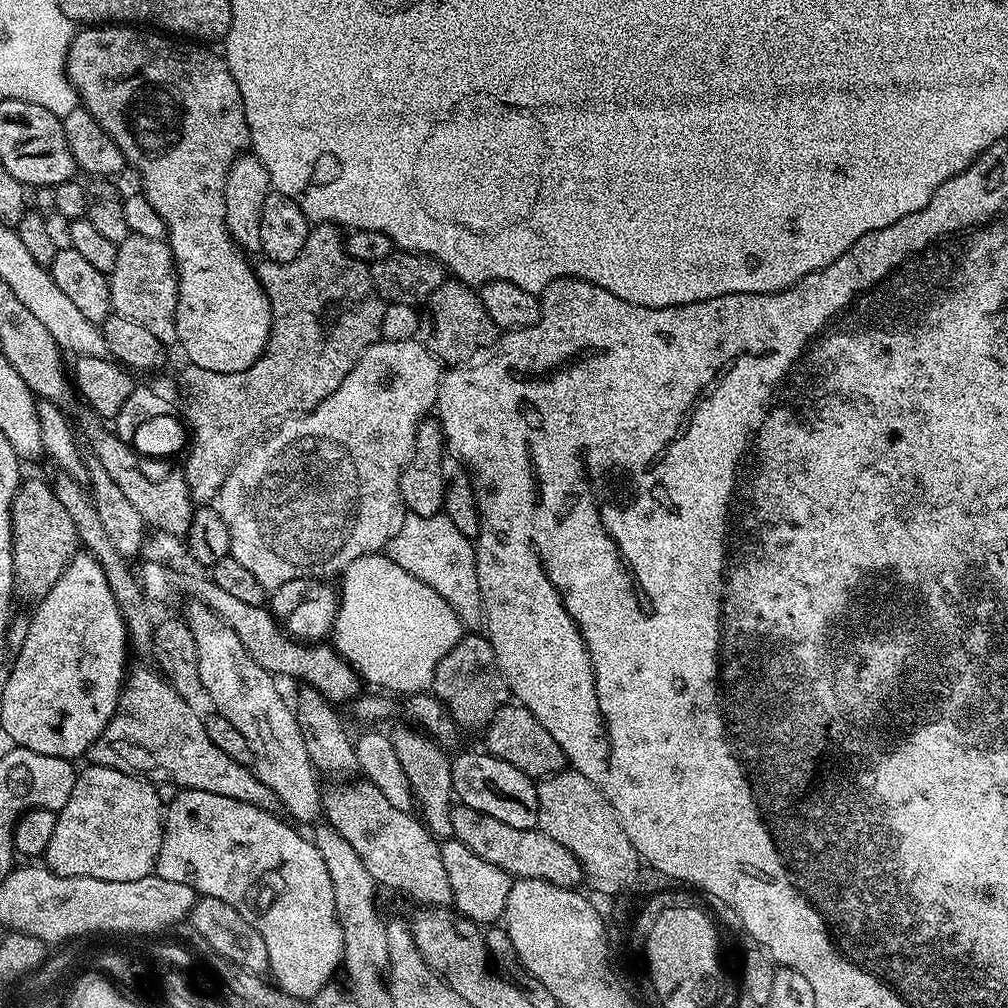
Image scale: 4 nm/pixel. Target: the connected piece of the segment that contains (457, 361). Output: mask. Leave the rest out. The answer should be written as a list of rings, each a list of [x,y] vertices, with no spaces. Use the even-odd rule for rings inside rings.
[[[452,278],[423,301],[418,339],[424,349],[448,366],[460,366],[471,361],[479,348],[491,349],[498,339],[496,323],[486,314],[479,295],[469,285]]]

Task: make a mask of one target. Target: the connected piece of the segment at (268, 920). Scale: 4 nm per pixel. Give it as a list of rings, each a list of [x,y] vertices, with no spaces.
[[[185,788],[175,793],[177,796],[172,801],[167,801],[166,811],[162,816],[162,835],[160,838],[160,853],[156,859],[155,875],[166,878],[166,882],[182,882],[190,886],[200,896],[210,898],[222,898],[226,906],[234,906],[258,934],[262,934],[262,942],[266,942],[266,954],[268,962],[267,971],[272,971],[271,979],[276,987],[280,988],[288,995],[292,995],[298,1002],[304,1002],[311,996],[316,996],[328,984],[328,979],[332,975],[337,975],[344,958],[344,943],[342,942],[342,926],[338,922],[338,914],[334,910],[334,888],[330,886],[330,874],[326,874],[326,862],[322,862],[322,854],[318,854],[315,843],[304,836],[299,836],[293,825],[287,819],[279,820],[276,812],[267,812],[264,808],[259,808],[253,804],[247,804],[234,798],[226,798],[222,794],[210,794],[206,790],[194,790]]]

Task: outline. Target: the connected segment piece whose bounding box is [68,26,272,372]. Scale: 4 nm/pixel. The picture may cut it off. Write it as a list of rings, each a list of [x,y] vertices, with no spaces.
[[[84,26],[79,29],[73,35],[72,44],[68,48],[68,80],[74,87],[76,87],[76,95],[79,103],[85,108],[85,110],[95,118],[98,122],[98,126],[102,126],[102,130],[106,130],[106,134],[112,141],[116,143],[116,148],[122,155],[124,155],[125,161],[134,169],[138,170],[138,174],[142,178],[142,186],[144,187],[142,195],[148,199],[150,206],[154,206],[154,210],[158,210],[158,214],[164,219],[164,226],[166,229],[166,243],[169,248],[172,249],[172,258],[176,261],[176,276],[180,281],[178,282],[178,306],[176,307],[176,338],[178,341],[178,348],[184,351],[184,356],[188,359],[187,363],[194,368],[201,368],[207,372],[241,372],[246,370],[260,355],[264,352],[264,347],[268,344],[268,336],[272,333],[272,311],[270,310],[270,302],[266,298],[264,293],[264,287],[260,284],[260,279],[256,276],[255,267],[250,263],[248,265],[249,257],[245,255],[243,251],[237,245],[233,244],[232,236],[228,232],[226,226],[226,202],[224,201],[224,183],[226,182],[226,174],[230,170],[232,161],[237,156],[241,155],[242,150],[249,147],[250,141],[248,139],[248,123],[246,122],[246,114],[244,113],[244,107],[242,106],[242,94],[238,94],[238,82],[234,82],[234,74],[230,74],[227,64],[219,55],[216,56],[212,52],[207,52],[207,47],[201,46],[196,42],[181,42],[176,38],[169,38],[164,34],[157,34],[155,31],[147,30],[148,32],[139,32],[139,27],[136,26]]]

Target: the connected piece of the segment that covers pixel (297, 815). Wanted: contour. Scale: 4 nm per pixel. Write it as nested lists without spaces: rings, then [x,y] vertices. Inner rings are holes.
[[[193,602],[189,606],[186,625],[197,646],[197,666],[201,689],[206,694],[208,691],[208,696],[212,699],[213,706],[216,707],[213,709],[230,722],[234,722],[234,727],[242,734],[242,738],[246,738],[246,746],[250,746],[252,751],[252,764],[256,777],[262,782],[266,782],[266,786],[270,786],[270,790],[274,790],[277,801],[288,810],[289,814],[287,813],[287,815],[293,821],[301,820],[304,824],[310,823],[316,815],[318,817],[321,815],[322,788],[321,785],[316,785],[318,773],[310,762],[310,754],[306,754],[306,746],[296,721],[295,711],[290,707],[289,701],[288,704],[284,701],[283,694],[276,689],[275,682],[277,683],[277,681],[274,679],[273,673],[267,672],[262,666],[258,666],[258,662],[254,662],[254,658],[250,658],[246,646],[242,646],[238,634],[234,634],[232,627],[205,604]]]

